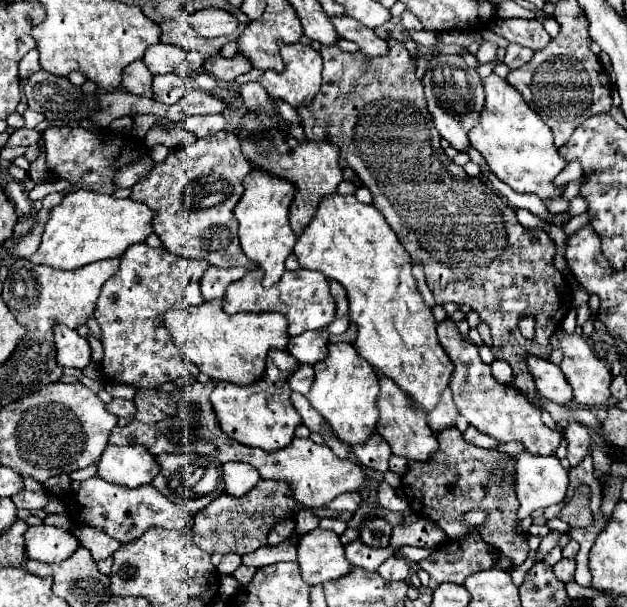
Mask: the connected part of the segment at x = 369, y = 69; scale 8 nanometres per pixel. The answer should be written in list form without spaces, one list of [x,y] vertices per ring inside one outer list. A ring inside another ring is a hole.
[[[392,42],[390,54],[380,58],[364,58],[360,52],[348,54],[338,46],[324,46],[320,54],[324,58],[322,88],[310,106],[300,108],[306,136],[316,142],[332,142],[340,146],[348,166],[372,192],[372,204],[384,214],[386,222],[396,232],[412,260],[422,262],[426,284],[432,290],[436,304],[456,302],[472,306],[480,320],[492,330],[494,356],[512,366],[512,386],[524,396],[534,398],[532,394],[536,394],[536,384],[528,370],[526,358],[530,354],[550,360],[550,336],[562,324],[572,306],[572,288],[552,264],[556,254],[552,240],[544,230],[524,228],[512,206],[508,206],[480,178],[470,178],[462,166],[456,166],[446,156],[446,152],[440,148],[440,134],[426,108],[424,84],[420,78],[416,78],[416,66],[412,64],[412,58],[402,42]],[[528,314],[536,320],[536,352],[518,330],[518,320]]]

